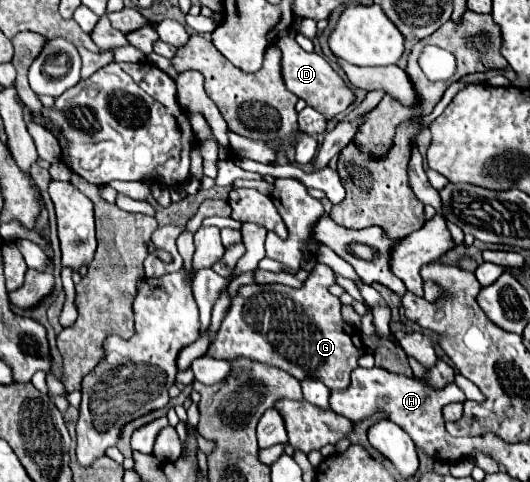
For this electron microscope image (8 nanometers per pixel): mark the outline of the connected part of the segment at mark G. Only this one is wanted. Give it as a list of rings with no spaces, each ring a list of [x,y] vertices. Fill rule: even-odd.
[[[318,263],[310,277],[304,281],[304,287],[292,289],[286,285],[242,285],[232,299],[230,311],[226,313],[220,329],[216,331],[216,339],[208,347],[208,355],[214,359],[250,359],[260,361],[270,367],[278,367],[298,381],[304,379],[318,379],[332,391],[344,391],[350,383],[350,371],[358,367],[358,357],[362,357],[366,351],[360,343],[360,335],[354,327],[346,325],[340,317],[340,299],[330,293],[330,287],[336,283],[336,273],[328,267]]]

